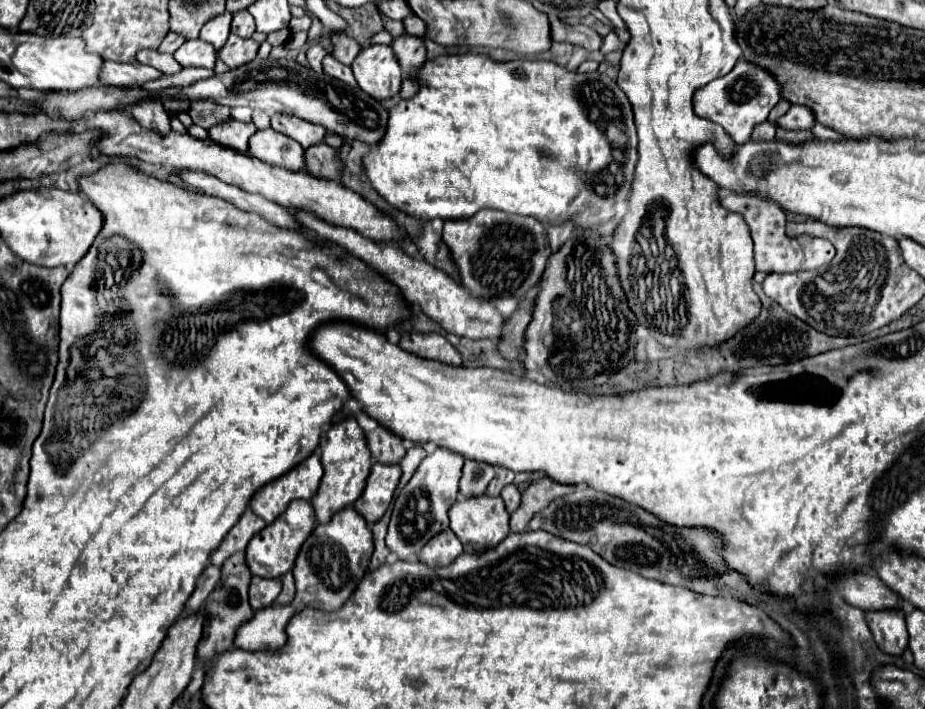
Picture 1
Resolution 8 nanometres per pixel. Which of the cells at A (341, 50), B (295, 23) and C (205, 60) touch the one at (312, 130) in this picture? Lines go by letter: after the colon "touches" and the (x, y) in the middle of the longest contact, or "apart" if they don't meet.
A: apart
B: apart
C: apart

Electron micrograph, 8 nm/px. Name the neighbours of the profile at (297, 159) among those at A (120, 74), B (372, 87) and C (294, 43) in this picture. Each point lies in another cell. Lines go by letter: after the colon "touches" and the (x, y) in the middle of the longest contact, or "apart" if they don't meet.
A: apart
B: apart
C: apart

